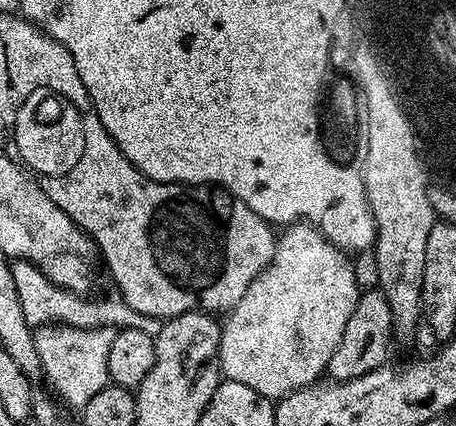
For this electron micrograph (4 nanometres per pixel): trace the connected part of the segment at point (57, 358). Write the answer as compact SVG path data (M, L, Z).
M45 325L35 328L32 340L38 349L40 369L43 378L48 378L53 393L76 409L83 409L94 393L102 393L102 389L110 383L110 341L114 341L115 336L116 331L111 327Z

